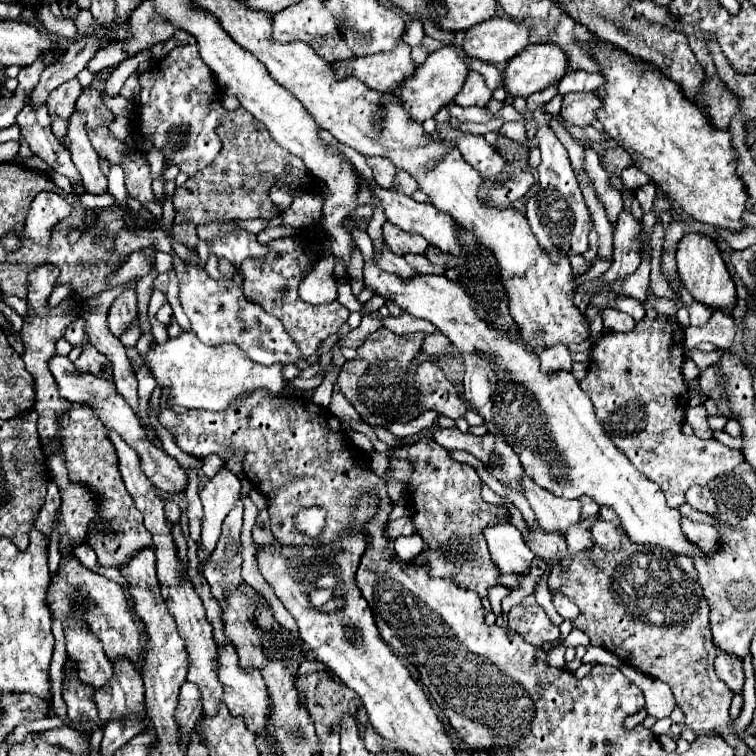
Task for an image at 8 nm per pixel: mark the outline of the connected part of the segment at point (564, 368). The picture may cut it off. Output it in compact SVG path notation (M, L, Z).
M556 344L548 350L544 350L540 354L540 370L544 374L550 372L570 372L572 368L572 358L570 358L570 350L562 344Z

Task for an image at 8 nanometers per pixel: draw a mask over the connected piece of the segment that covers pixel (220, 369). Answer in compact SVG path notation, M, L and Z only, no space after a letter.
M182 332L176 338L168 338L164 344L156 344L148 350L146 356L130 358L132 372L146 366L156 386L168 390L168 406L196 408L196 410L224 410L232 400L242 394L250 394L258 388L266 388L278 394L284 388L282 366L260 366L252 362L236 344L208 346L198 340L194 332Z

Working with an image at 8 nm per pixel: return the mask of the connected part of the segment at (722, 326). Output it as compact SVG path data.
M714 312L702 328L688 328L686 348L696 348L700 342L712 342L720 350L732 350L736 338L736 320L728 314Z

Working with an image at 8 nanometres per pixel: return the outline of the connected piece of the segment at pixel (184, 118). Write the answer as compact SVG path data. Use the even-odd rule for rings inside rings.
M176 46L152 70L140 74L140 84L140 102L144 102L144 108L138 110L140 124L136 132L152 138L154 148L164 152L166 162L180 166L188 176L206 168L222 148L214 130L218 120L226 116L226 108L222 106L210 68L200 60L198 46Z

